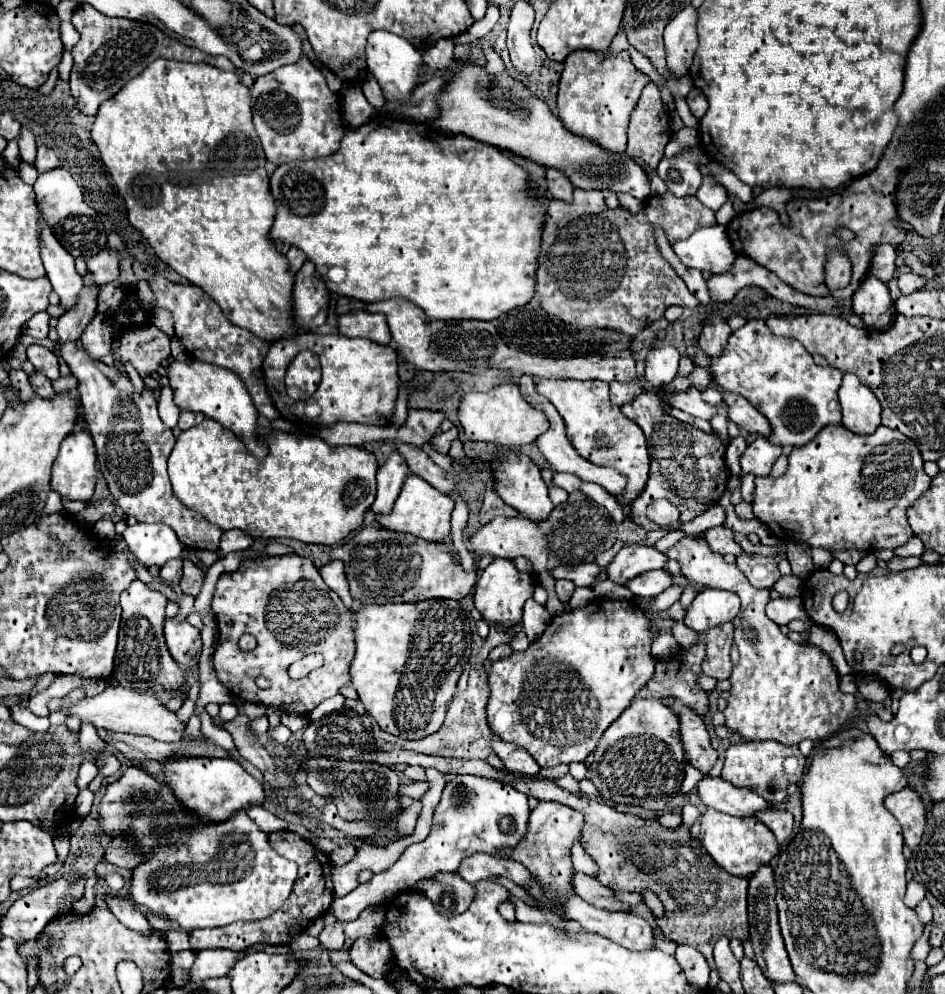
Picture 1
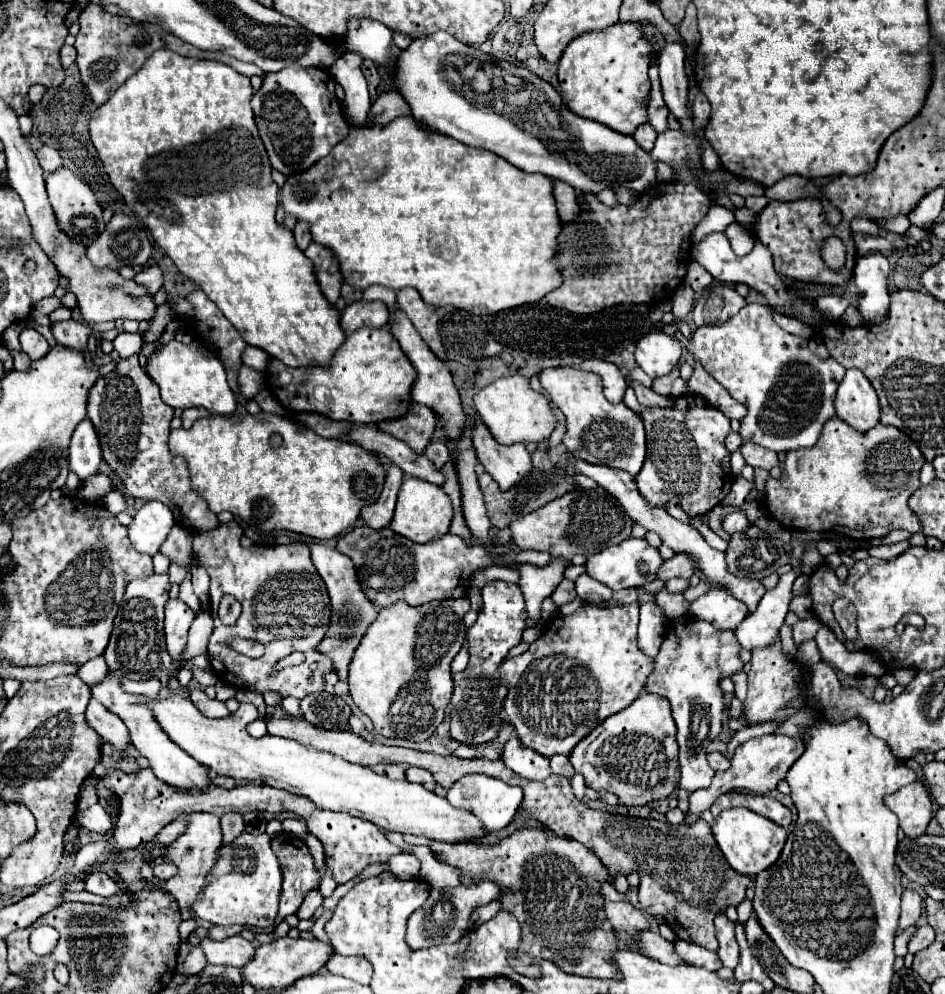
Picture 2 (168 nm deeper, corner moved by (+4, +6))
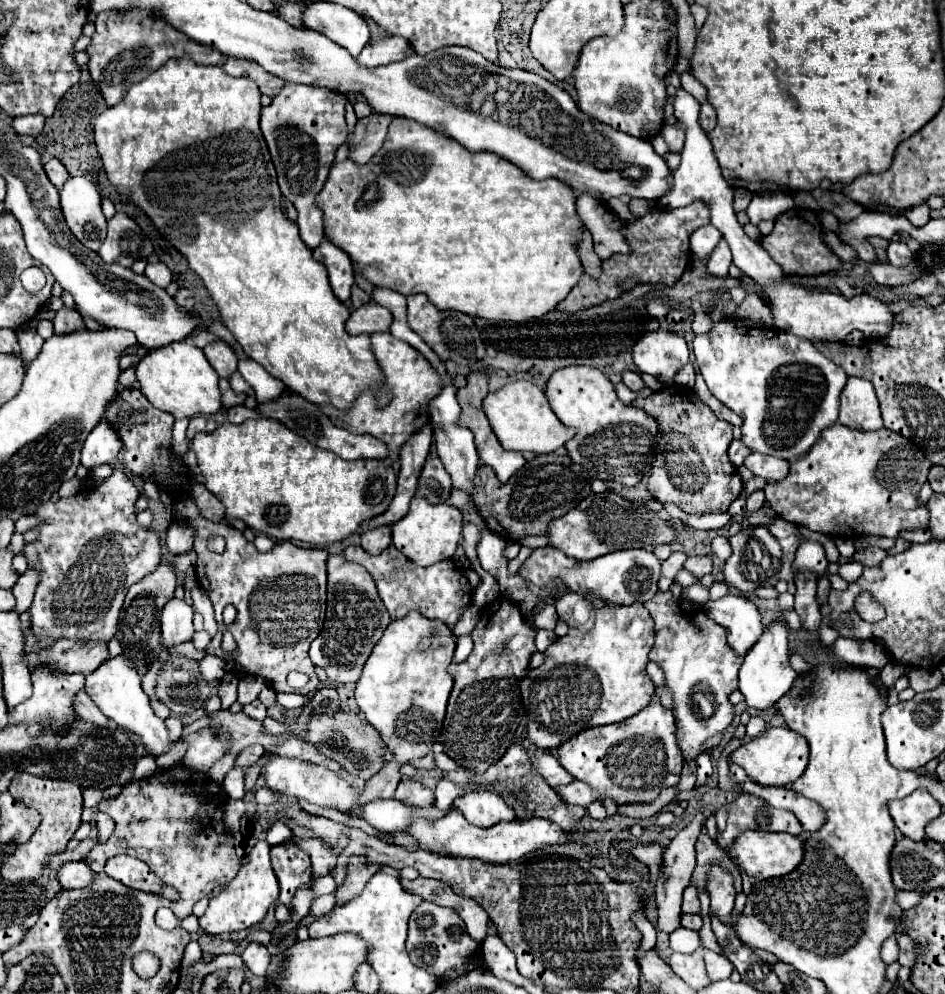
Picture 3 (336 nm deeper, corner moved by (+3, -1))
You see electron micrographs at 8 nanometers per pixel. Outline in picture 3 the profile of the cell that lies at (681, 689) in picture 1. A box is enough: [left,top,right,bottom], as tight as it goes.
[644,592,742,762]

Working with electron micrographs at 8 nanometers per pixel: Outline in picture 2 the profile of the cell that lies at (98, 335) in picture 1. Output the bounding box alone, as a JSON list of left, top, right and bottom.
[53,229,157,323]

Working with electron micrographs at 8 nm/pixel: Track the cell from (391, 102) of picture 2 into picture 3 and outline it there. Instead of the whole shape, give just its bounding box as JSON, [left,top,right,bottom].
[350,112,394,164]

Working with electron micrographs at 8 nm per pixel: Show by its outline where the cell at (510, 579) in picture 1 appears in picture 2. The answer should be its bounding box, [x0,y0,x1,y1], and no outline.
[449,581,525,747]

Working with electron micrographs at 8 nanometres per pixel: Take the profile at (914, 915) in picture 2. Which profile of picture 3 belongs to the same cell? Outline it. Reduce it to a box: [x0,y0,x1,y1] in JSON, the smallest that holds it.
[882,932,902,964]

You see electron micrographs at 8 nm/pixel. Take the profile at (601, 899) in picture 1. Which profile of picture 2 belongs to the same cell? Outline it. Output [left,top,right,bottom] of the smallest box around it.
[605,903,651,933]

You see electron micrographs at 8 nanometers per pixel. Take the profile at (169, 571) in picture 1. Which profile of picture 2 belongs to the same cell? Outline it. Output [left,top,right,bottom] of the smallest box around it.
[161,525,193,565]

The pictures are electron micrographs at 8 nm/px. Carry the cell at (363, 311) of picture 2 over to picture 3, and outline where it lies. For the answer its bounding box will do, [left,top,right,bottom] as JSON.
[346,302,392,334]

